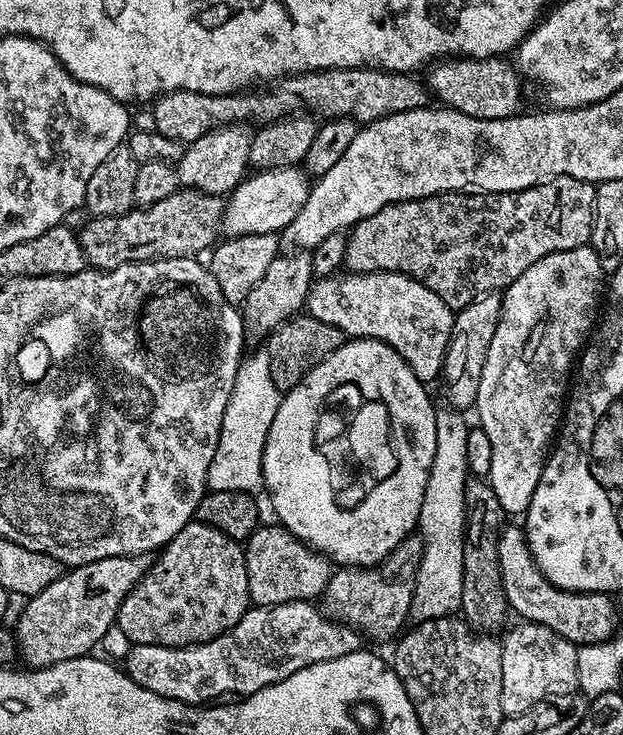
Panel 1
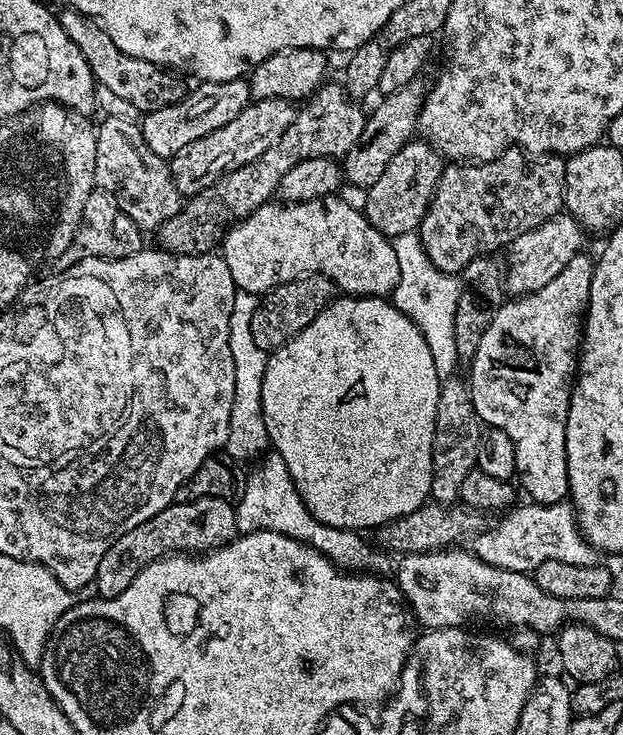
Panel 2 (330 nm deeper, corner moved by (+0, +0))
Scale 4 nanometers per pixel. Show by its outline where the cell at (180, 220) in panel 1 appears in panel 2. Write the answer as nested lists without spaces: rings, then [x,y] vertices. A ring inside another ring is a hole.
[[[339,83],[321,84],[307,103],[297,111],[294,122],[282,134],[282,138],[278,138],[278,142],[274,142],[274,146],[270,146],[266,154],[262,154],[254,162],[244,164],[238,170],[226,173],[221,180],[191,197],[181,207],[180,212],[174,214],[174,218],[161,225],[158,229],[159,247],[163,251],[181,256],[211,253],[215,249],[212,247],[215,244],[217,247],[225,229],[237,220],[245,220],[251,212],[273,199],[286,170],[294,170],[298,162],[319,156],[343,158],[350,146],[354,146],[358,138],[362,138],[366,112],[360,107]]]

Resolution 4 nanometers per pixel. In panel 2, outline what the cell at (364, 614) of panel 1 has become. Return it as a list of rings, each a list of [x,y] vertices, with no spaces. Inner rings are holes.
[[[453,374],[441,379],[438,406],[436,407],[436,429],[432,443],[432,490],[431,499],[436,502],[456,502],[460,498],[460,487],[466,474],[476,468],[478,438],[482,421],[476,415],[472,390],[467,383]]]

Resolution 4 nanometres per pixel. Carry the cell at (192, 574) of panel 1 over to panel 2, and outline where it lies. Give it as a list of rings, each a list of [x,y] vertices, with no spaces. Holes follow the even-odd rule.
[[[209,496],[184,498],[173,502],[162,509],[154,518],[134,526],[122,538],[118,538],[102,554],[102,562],[98,562],[98,570],[94,581],[99,595],[103,598],[114,598],[134,582],[145,564],[158,560],[169,550],[179,550],[184,554],[203,554],[213,548],[223,548],[237,535],[233,501]]]

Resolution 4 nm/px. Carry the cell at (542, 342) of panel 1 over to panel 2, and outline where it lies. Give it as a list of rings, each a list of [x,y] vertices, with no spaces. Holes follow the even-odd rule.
[[[581,254],[570,258],[566,270],[562,270],[558,278],[550,278],[542,290],[505,299],[490,326],[486,326],[486,334],[482,334],[482,342],[478,342],[478,350],[470,365],[470,387],[476,415],[487,427],[502,430],[509,436],[510,442],[514,442],[519,487],[528,491],[529,501],[538,504],[559,504],[569,499],[566,422],[574,377],[578,371],[578,353],[582,347],[590,282],[595,269],[593,257]]]

